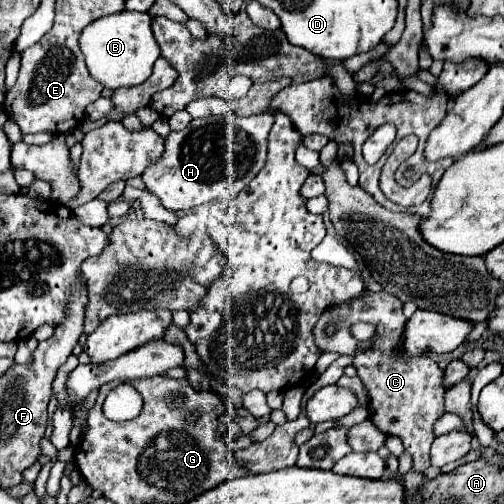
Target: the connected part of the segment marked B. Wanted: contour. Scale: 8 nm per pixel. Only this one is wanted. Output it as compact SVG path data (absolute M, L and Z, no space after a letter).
M122 11L118 14L101 17L87 25L81 33L81 51L87 59L87 69L93 79L97 79L107 89L133 87L143 83L151 71L153 63L161 55L159 43L151 31L151 17L148 13Z

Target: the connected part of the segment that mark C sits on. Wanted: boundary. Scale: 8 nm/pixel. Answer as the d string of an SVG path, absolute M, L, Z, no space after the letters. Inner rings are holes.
M384 290L363 291L363 295L333 305L325 309L319 321L313 327L315 343L323 353L335 351L339 355L351 355L357 375L361 377L369 393L369 419L385 435L397 435L403 441L403 447L413 457L413 469L423 473L429 467L429 447L433 443L433 423L445 413L441 387L441 369L429 355L407 355L401 349L407 317L403 315L403 303ZM355 321L367 321L375 325L375 335L371 337L373 345L369 349L359 349L359 341L351 335L351 325ZM327 323L339 323L339 329L333 337L323 333Z

